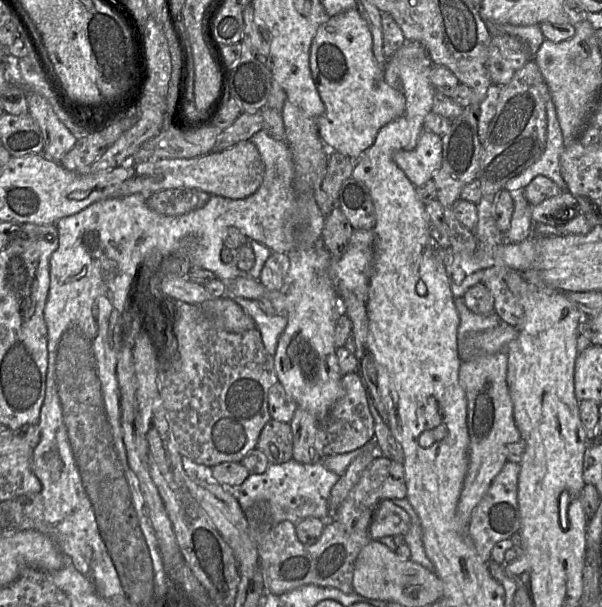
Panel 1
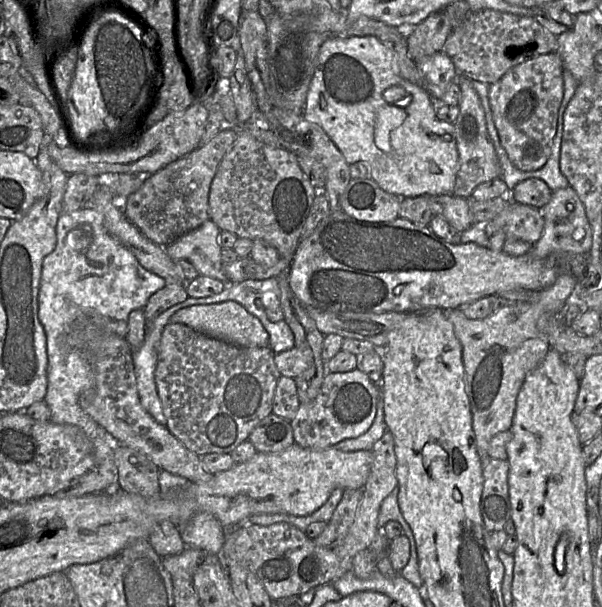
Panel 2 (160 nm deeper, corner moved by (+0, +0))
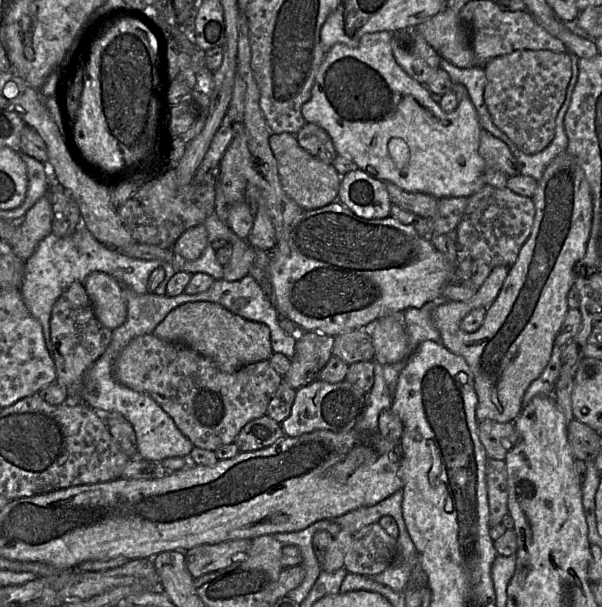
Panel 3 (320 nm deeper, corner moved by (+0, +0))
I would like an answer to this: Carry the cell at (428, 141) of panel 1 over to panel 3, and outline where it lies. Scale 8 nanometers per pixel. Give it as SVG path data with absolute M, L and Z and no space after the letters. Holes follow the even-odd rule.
M381 31L364 34L357 47L350 47L346 44L337 43L332 46L323 58L323 61L317 72L314 84L311 89L311 96L301 107L302 116L305 122L314 123L323 128L331 137L335 150L339 155L347 156L352 159L356 166L368 173L375 179L381 180L385 183L391 182L399 188L414 193L425 193L429 194L437 199L442 197L470 197L476 192L480 191L486 184L483 180L485 171L484 159L479 154L480 144L480 133L483 129L478 113L469 99L463 99L460 101L458 107L452 112L445 112L439 106L438 103L434 102L431 98L431 92L428 88L418 82L417 80L410 77L396 62L392 52L392 35L393 32ZM393 138L403 139L409 147L409 160L405 167L399 168L394 163L388 152L388 142Z

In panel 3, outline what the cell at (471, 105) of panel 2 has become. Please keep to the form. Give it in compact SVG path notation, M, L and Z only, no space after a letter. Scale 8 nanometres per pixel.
M485 129L480 133L479 154L484 159L485 170L496 169L508 177L520 175L520 165L509 147Z

